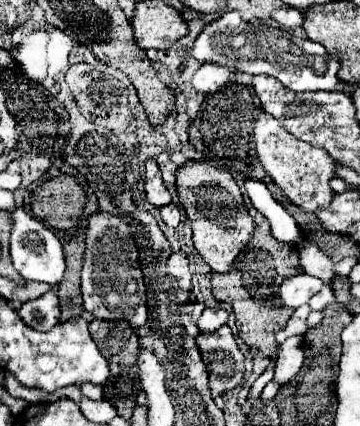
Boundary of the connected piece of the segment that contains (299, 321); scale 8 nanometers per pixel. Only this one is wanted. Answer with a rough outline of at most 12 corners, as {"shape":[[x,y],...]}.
{"shape":[[304,304],[296,308],[282,332],[276,334],[276,342],[304,334],[310,308]]}

